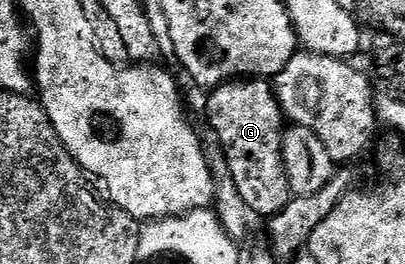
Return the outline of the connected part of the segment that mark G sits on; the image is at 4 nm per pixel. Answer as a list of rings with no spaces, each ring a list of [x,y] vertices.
[[[260,77],[220,84],[208,99],[208,123],[216,134],[219,150],[228,162],[228,173],[253,216],[279,214],[294,198],[280,152],[286,119],[271,82]]]

